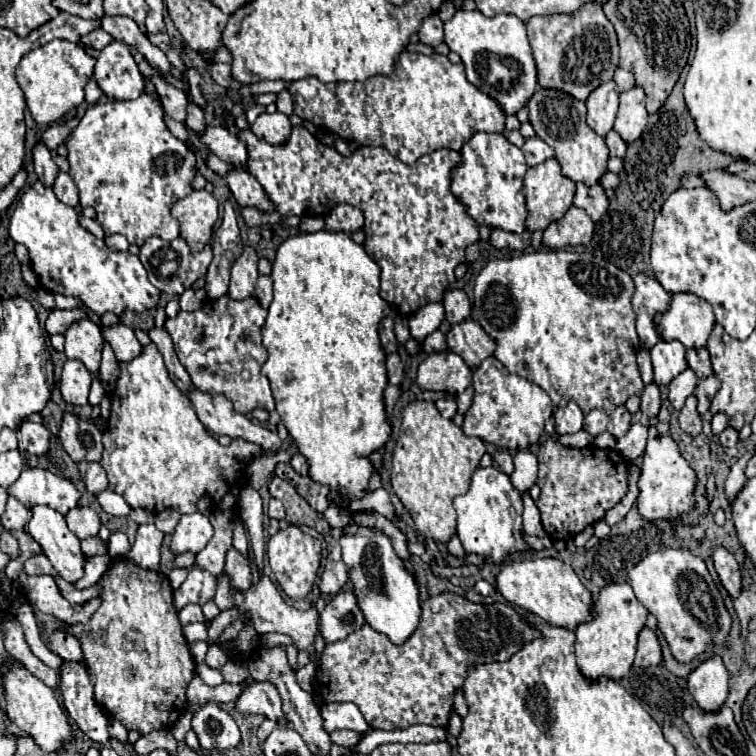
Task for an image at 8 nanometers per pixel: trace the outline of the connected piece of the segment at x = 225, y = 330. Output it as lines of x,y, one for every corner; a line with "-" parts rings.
224,295
216,301
206,301
198,311
180,311
174,321
166,319
164,327
170,333
174,351
192,377
196,389
204,389
204,393
212,393
212,397
228,397
234,409
246,415
258,407
274,411
270,381
260,371
268,357
262,347
262,327
266,315
268,311
254,297
236,301

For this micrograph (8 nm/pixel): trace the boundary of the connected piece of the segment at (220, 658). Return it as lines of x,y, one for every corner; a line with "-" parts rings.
210,645
208,647
208,655
206,655
206,665
212,667
212,669
222,669
228,661
228,655
218,647
218,645

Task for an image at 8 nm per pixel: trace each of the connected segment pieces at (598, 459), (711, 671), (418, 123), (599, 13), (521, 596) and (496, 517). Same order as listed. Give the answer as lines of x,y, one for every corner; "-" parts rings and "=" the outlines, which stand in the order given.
548,437
538,449
538,485
542,489
536,507
542,515
544,531
552,541
572,541
588,525
600,521
608,509
618,505
628,491
628,461
616,449
598,449
594,445
572,449
=
712,655
688,675
688,689
704,711
716,711
728,697
728,677
720,655
=
400,53
394,71
386,75
374,75
362,83
322,83
316,77
306,77
300,81
288,83
292,99
296,99
296,115
312,121
316,127
324,127
330,133
336,133
342,139
356,141
358,145
384,147
394,157
404,163
414,163
422,155
434,153
442,147
460,151
464,141
470,141
474,133
500,133
510,135
506,129
506,113
496,105
486,93
480,93
464,73
464,63
450,63
446,55
420,55
420,53
=
584,3
570,15
532,17
526,29
538,69
538,85
542,89
560,89
578,101
586,101
596,87
612,79
618,67
616,31
606,19
600,3
=
542,557
508,561
500,567
500,573
496,575
496,589
502,593
504,599
538,615
542,621
550,625
576,629
578,623
590,619
592,593
580,583
574,569
560,559
=
478,467
468,493
454,499
454,509
458,513
458,537
466,553
486,555
488,561
500,563
510,553
528,551
522,539
522,497
506,473
494,467

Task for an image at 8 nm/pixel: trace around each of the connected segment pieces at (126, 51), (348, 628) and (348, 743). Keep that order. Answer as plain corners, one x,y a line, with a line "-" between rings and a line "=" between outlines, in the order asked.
112,41
100,51
94,67
94,77
104,95
118,101
136,99
146,89
144,77
138,71
130,47
120,41
=
352,591
338,593
320,615
320,631
326,643
344,639
364,623
364,613
360,613
360,605
356,605
356,595
=
336,729
336,733
330,733
332,743
342,745
342,747
354,747
360,741
360,733
356,731
346,731
346,729

